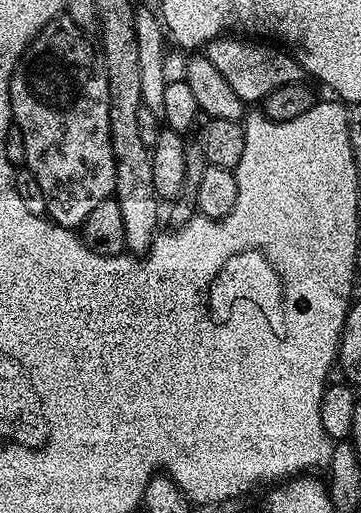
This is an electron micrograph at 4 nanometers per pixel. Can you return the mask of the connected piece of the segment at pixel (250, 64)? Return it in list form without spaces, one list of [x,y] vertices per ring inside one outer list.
[[[223,35],[205,46],[204,54],[245,103],[251,103],[251,101],[261,103],[265,101],[268,94],[276,91],[276,87],[297,85],[304,77],[300,63],[285,48],[275,47],[258,39]]]

